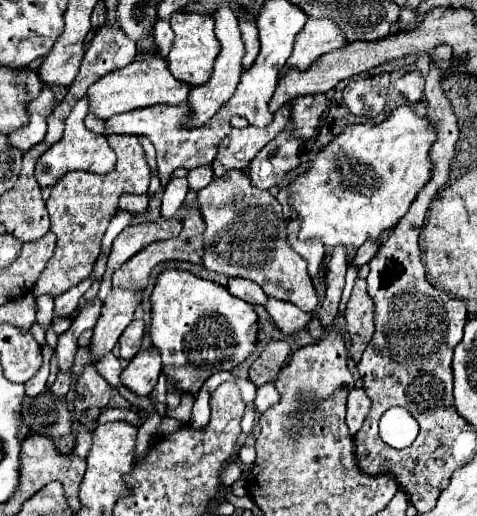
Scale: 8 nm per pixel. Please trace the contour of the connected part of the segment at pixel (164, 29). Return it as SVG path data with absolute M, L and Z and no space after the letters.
M157 20L154 24L154 38L156 38L156 46L158 46L160 54L166 58L168 48L170 48L170 42L172 42L172 38L174 38L172 28L170 28L170 23L168 21Z

